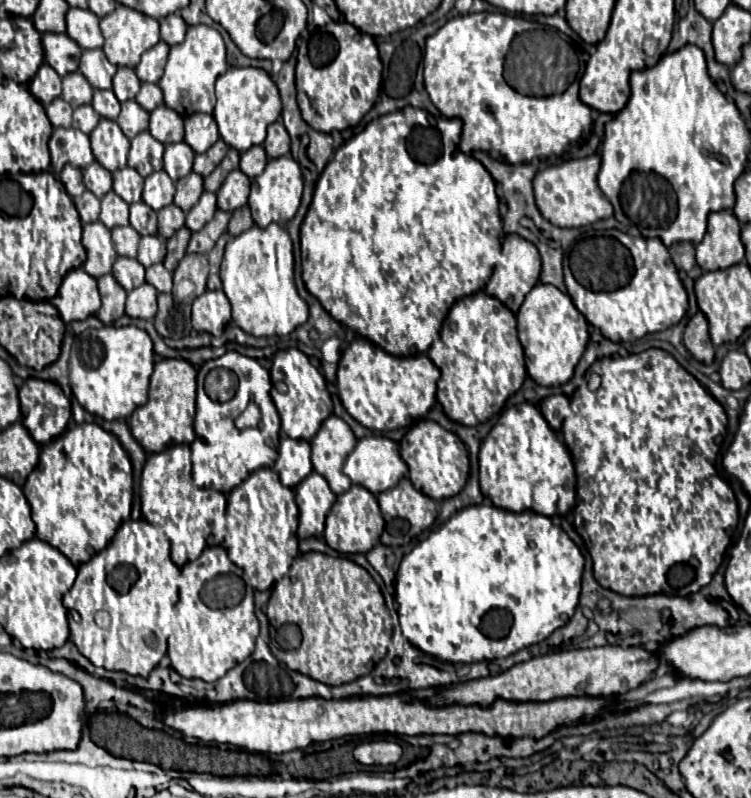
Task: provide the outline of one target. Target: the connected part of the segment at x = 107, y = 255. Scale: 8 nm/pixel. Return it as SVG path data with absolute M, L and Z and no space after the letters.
M100 220L90 222L82 228L82 244L88 252L84 270L94 278L108 274L112 270L114 260L118 258L114 242L110 238L110 230Z

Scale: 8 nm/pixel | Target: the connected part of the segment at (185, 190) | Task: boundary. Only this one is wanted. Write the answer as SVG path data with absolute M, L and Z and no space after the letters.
M190 172L188 176L180 178L176 182L176 196L174 196L174 204L178 204L184 212L188 212L202 196L204 188L202 188L202 176L196 172Z

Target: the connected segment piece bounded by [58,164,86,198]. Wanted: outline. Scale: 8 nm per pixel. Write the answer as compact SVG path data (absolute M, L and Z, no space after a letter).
M66 164L64 168L62 168L62 172L58 174L58 178L64 182L64 186L66 186L66 192L74 198L74 196L80 196L84 190L86 190L86 186L82 184L82 172L78 170L78 168L74 168L72 164Z

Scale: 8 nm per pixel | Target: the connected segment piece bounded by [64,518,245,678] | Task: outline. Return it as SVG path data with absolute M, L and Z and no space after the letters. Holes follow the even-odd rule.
M144 518L127 520L120 525L116 536L106 546L106 554L100 552L92 560L80 564L77 568L76 582L64 596L64 606L68 610L68 622L70 622L70 640L76 644L80 654L84 654L96 667L120 670L132 676L148 678L150 672L156 668L156 664L159 664L164 656L168 656L168 638L174 632L174 622L178 612L176 606L180 604L180 588L192 586L190 590L201 591L206 581L220 573L245 574L229 559L228 552L221 546L208 546L197 560L188 562L182 567L176 566L170 560L170 540L158 525L150 524ZM100 610L106 610L112 618L108 628L98 628L94 620L96 612Z

